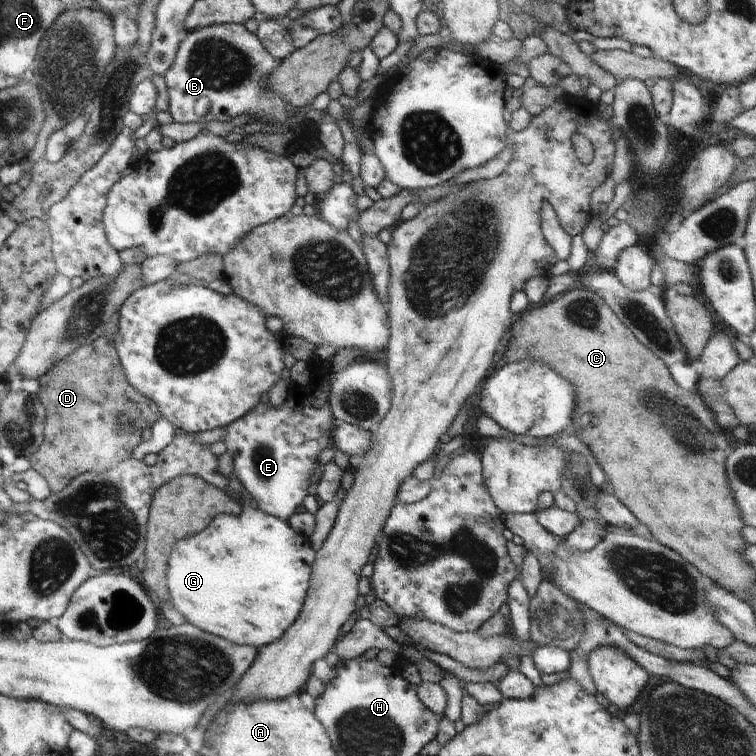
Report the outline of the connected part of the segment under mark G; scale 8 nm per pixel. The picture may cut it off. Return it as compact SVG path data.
M244 502L240 516L216 515L202 532L176 542L166 570L170 602L192 626L259 649L280 640L296 622L315 558L309 537Z

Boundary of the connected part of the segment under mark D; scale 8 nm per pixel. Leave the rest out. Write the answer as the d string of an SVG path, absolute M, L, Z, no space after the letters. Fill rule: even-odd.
M106 336L97 338L92 344L76 350L72 356L60 360L37 380L38 398L42 404L46 404L46 444L41 444L38 452L34 452L34 456L30 456L29 461L31 468L46 479L52 493L68 487L68 482L76 479L78 474L102 472L110 466L114 468L116 464L128 460L134 448L142 442L142 430L163 418L154 400L140 394L128 383L117 350ZM118 416L126 416L134 430L124 432L116 424Z

